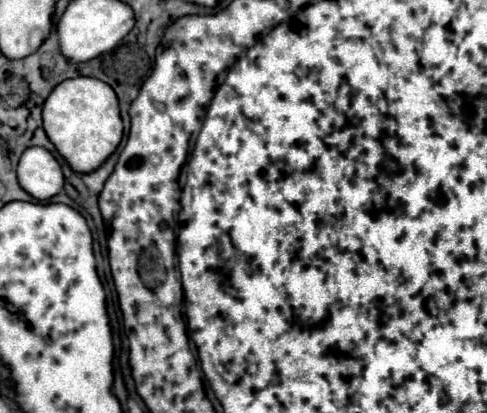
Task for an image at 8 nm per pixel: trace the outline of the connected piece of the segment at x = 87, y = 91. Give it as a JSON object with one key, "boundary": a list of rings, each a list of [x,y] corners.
{"boundary":[[[89,76],[63,80],[43,104],[43,128],[57,152],[75,172],[97,170],[119,146],[123,138],[123,120],[113,88]]]}

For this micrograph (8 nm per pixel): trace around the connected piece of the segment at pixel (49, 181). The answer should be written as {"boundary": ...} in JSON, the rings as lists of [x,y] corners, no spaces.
{"boundary":[[[27,148],[17,166],[17,178],[25,192],[35,200],[49,200],[61,192],[65,178],[59,162],[45,148]]]}

